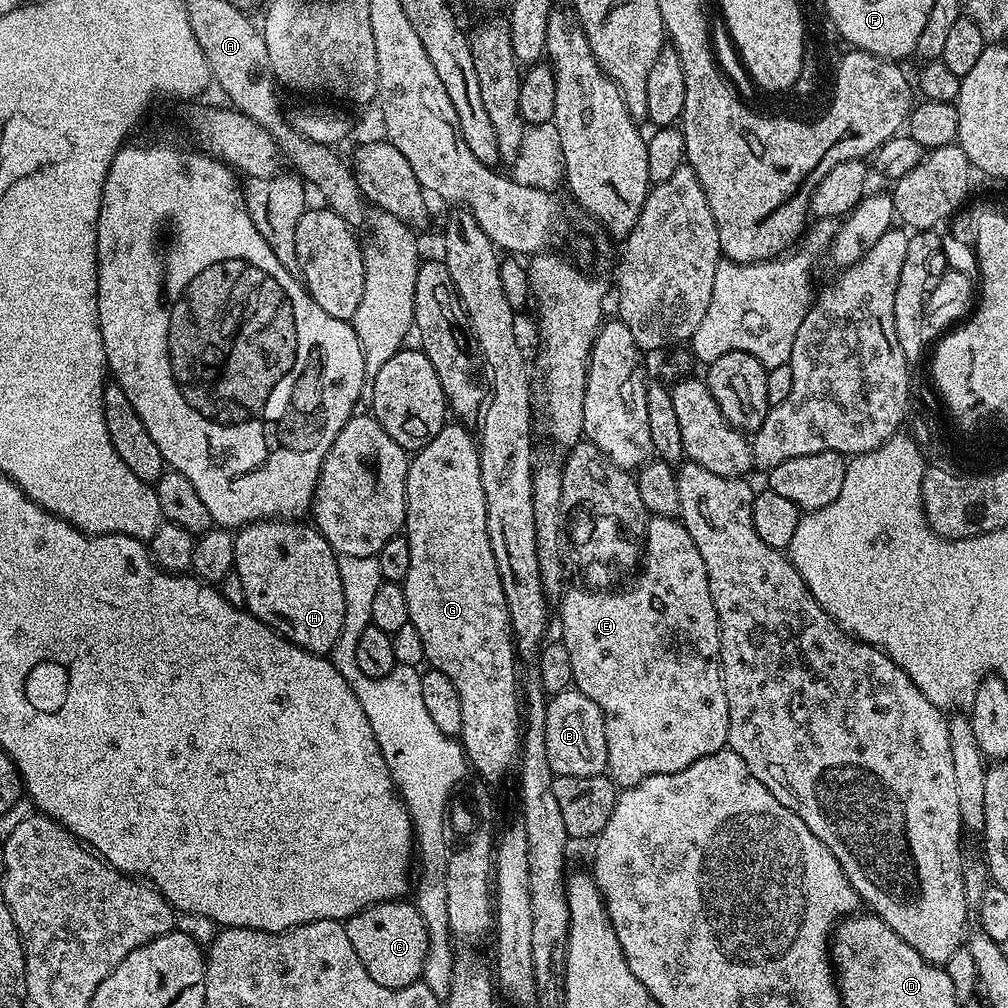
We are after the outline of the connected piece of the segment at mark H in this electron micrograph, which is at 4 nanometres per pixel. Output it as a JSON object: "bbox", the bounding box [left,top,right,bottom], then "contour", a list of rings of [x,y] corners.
{"bbox":[232,518,346,654],"contour":[[[281,518],[279,520],[257,520],[254,524],[245,524],[243,528],[239,529],[235,533],[236,541],[234,542],[234,562],[232,563],[232,567],[234,571],[238,574],[238,578],[242,578],[244,581],[242,582],[242,594],[244,595],[244,608],[247,611],[252,613],[254,618],[258,618],[262,621],[266,626],[270,626],[279,634],[282,638],[286,638],[290,642],[294,642],[298,645],[299,648],[304,648],[307,652],[314,652],[317,654],[328,654],[331,653],[332,647],[334,646],[334,642],[338,642],[338,634],[342,634],[342,618],[346,618],[346,598],[342,598],[342,578],[338,578],[338,554],[333,550],[331,546],[326,542],[326,538],[323,536],[321,532],[316,531],[315,527],[311,523],[308,524],[300,524],[304,522],[297,522],[292,518]]]}

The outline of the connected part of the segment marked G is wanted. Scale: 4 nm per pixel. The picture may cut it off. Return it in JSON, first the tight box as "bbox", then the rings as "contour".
{"bbox":[403,422,522,782],"contour":[[[460,422],[445,423],[444,428],[437,434],[425,448],[419,449],[411,457],[408,465],[408,477],[406,478],[406,535],[410,542],[410,574],[406,574],[403,582],[403,590],[406,594],[406,610],[408,611],[408,623],[418,630],[422,638],[422,650],[424,659],[431,667],[442,670],[450,682],[454,682],[458,694],[462,698],[462,730],[459,741],[463,747],[467,763],[476,767],[479,779],[496,782],[508,771],[513,771],[518,760],[520,740],[522,737],[522,700],[518,695],[518,680],[516,684],[516,668],[518,669],[518,657],[512,638],[512,623],[506,606],[506,594],[502,590],[502,578],[498,578],[498,562],[494,562],[494,550],[490,550],[490,534],[486,530],[486,494],[482,494],[482,474],[480,473],[480,450],[477,441],[464,428]]]}

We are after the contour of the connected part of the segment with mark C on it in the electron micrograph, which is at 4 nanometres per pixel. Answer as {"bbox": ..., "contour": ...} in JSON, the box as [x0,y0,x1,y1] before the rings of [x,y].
{"bbox":[343,898,428,988],"contour":[[[401,898],[372,904],[358,910],[358,914],[343,921],[343,925],[346,938],[350,938],[350,946],[354,946],[354,954],[358,954],[362,966],[366,966],[366,974],[370,974],[378,986],[405,988],[423,977],[428,935],[415,903]]]}

